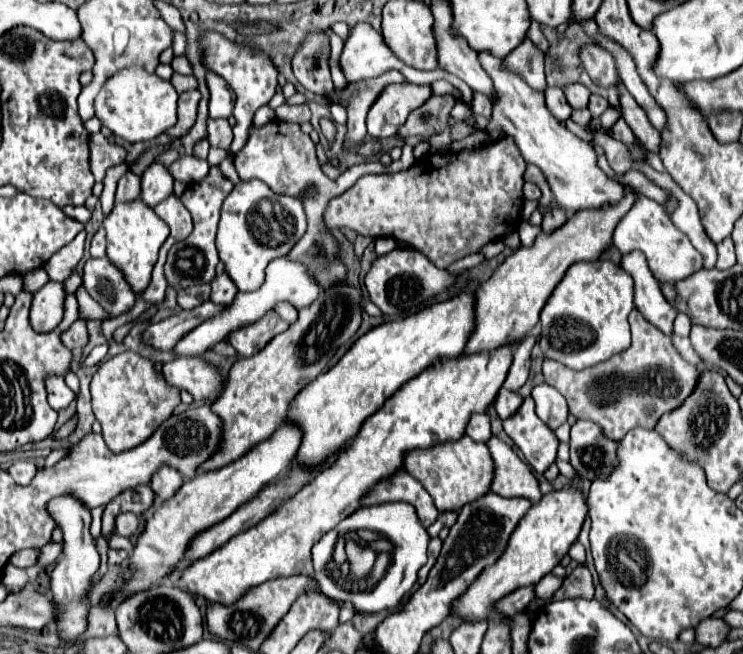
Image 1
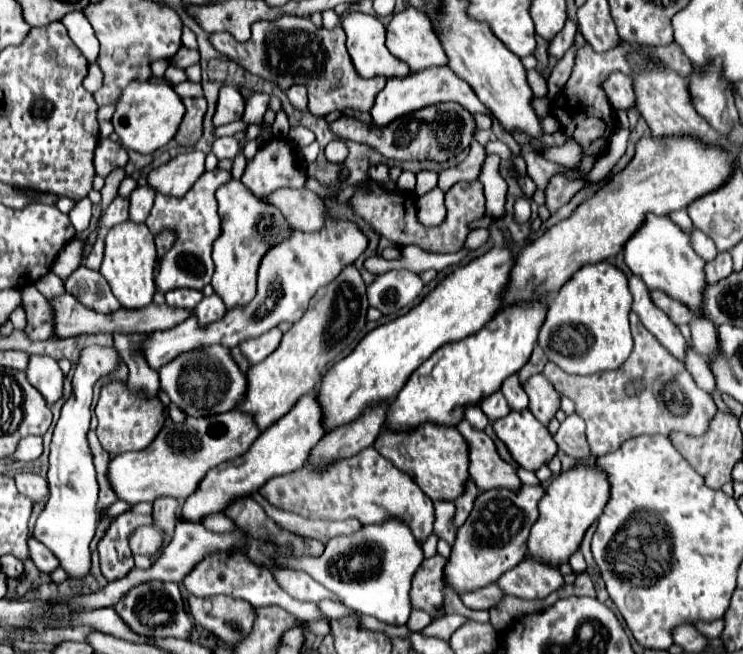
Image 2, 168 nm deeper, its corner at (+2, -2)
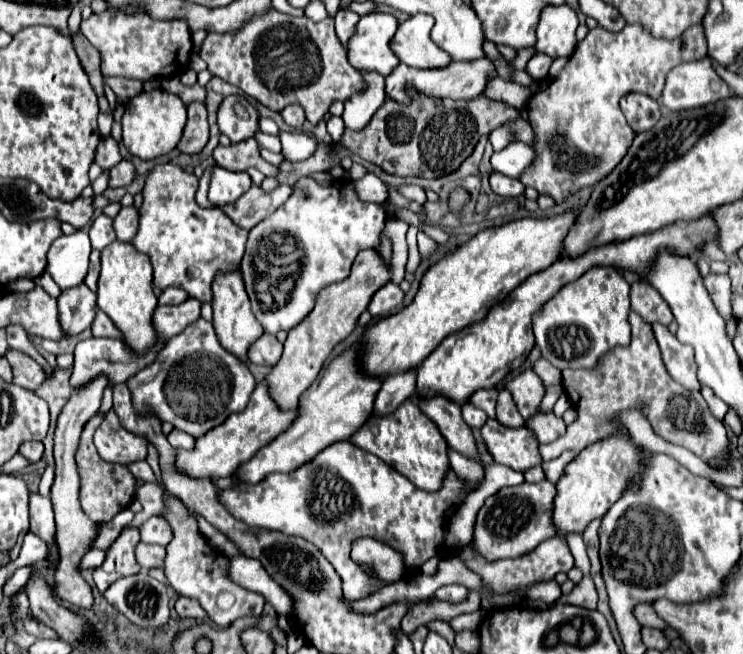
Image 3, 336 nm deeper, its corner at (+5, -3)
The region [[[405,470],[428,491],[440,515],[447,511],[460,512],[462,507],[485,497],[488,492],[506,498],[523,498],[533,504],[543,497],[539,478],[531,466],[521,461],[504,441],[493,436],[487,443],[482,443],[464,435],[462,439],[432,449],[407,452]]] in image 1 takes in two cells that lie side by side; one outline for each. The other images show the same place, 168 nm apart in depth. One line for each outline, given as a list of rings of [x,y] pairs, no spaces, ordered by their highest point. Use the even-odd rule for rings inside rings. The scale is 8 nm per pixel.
[[[464,435],[462,439],[436,445],[432,449],[407,452],[405,470],[428,491],[441,515],[447,511],[460,512],[462,507],[491,492],[495,466],[487,443],[474,442],[468,435]]]
[[[492,436],[487,448],[495,466],[491,492],[506,498],[523,498],[533,504],[543,497],[538,476],[527,462],[518,458],[510,446]]]

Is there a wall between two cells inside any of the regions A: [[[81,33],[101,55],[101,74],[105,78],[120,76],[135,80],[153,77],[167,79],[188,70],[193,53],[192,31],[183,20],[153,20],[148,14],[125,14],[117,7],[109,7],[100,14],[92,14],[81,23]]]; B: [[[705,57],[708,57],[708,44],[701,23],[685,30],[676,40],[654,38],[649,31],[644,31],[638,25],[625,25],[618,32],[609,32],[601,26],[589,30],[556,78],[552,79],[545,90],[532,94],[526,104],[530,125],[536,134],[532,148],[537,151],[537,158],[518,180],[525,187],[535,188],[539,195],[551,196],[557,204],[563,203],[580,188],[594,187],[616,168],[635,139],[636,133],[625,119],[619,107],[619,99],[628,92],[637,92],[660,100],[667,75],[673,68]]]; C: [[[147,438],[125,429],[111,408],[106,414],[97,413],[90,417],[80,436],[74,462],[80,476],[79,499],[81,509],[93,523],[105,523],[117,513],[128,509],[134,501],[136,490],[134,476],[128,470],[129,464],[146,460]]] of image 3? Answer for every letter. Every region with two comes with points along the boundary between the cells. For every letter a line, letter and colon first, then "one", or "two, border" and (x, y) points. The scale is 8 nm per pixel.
A: one
B: one
C: two, border (103, 415), (92, 437), (96, 452), (107, 461), (126, 465)

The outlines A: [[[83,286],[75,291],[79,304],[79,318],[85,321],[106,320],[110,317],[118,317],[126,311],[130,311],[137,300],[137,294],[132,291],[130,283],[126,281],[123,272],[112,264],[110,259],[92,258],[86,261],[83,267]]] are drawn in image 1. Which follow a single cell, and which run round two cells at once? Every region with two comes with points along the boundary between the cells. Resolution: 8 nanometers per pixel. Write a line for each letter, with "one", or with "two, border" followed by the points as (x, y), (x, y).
A: two, border (82, 286), (96, 301), (110, 316)

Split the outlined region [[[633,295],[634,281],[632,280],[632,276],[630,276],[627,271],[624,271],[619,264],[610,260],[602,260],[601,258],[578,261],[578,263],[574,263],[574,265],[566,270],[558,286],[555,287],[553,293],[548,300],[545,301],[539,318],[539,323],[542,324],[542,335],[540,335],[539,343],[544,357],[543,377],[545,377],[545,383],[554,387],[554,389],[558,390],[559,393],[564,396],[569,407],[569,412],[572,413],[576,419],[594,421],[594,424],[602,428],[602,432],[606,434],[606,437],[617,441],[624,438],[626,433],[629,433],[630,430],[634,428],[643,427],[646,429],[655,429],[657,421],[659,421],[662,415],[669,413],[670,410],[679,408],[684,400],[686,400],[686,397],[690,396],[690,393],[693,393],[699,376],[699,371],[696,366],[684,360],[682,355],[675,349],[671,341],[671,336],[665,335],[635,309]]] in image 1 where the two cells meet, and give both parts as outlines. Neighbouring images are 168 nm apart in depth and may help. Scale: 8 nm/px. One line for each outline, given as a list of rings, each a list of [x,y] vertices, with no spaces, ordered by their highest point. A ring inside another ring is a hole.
[[[610,260],[578,261],[570,266],[558,286],[555,287],[540,312],[539,323],[542,327],[539,343],[543,357],[554,359],[574,370],[590,368],[610,357],[621,353],[631,344],[631,327],[628,321],[634,310],[634,281],[619,264]]]
[[[634,308],[630,312],[628,321],[631,327],[631,344],[621,353],[610,357],[610,360],[581,370],[570,369],[566,365],[554,361],[554,359],[544,358],[543,363],[545,383],[554,387],[564,396],[569,412],[578,420],[594,421],[594,424],[602,428],[606,437],[617,441],[624,438],[626,433],[634,428],[655,429],[657,421],[662,415],[679,408],[686,397],[693,393],[699,376],[696,366],[684,360],[675,349],[671,336],[665,335],[660,329],[652,325],[637,309]]]

